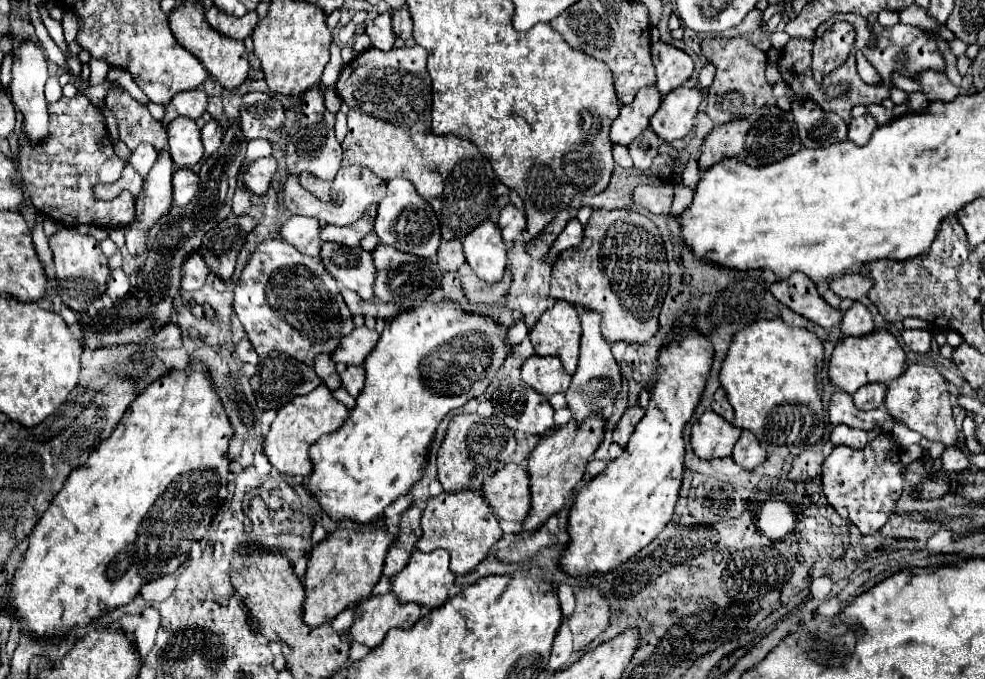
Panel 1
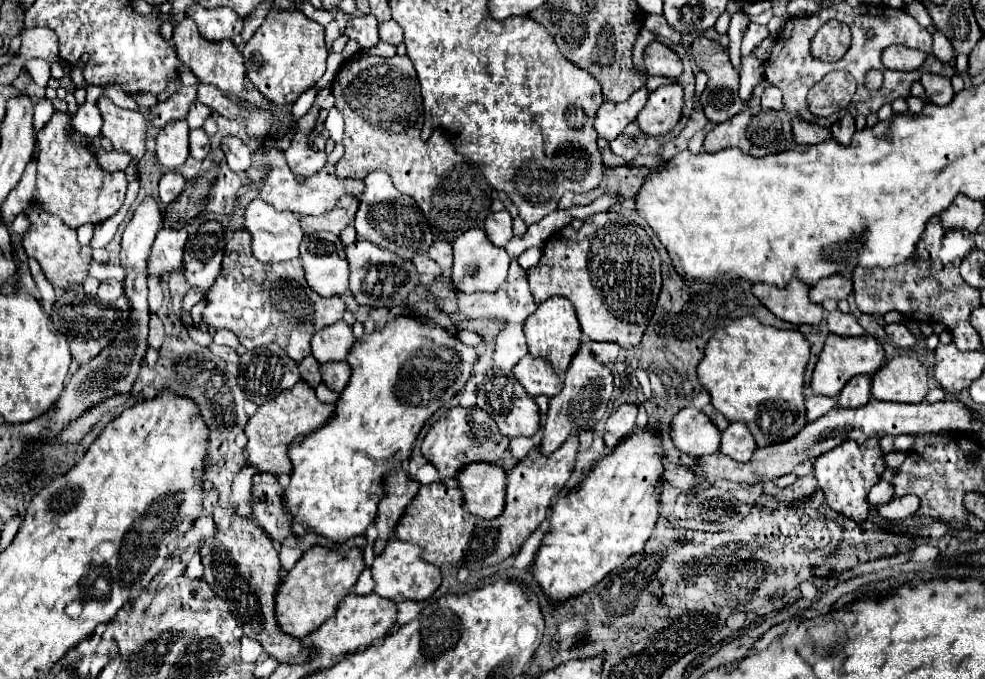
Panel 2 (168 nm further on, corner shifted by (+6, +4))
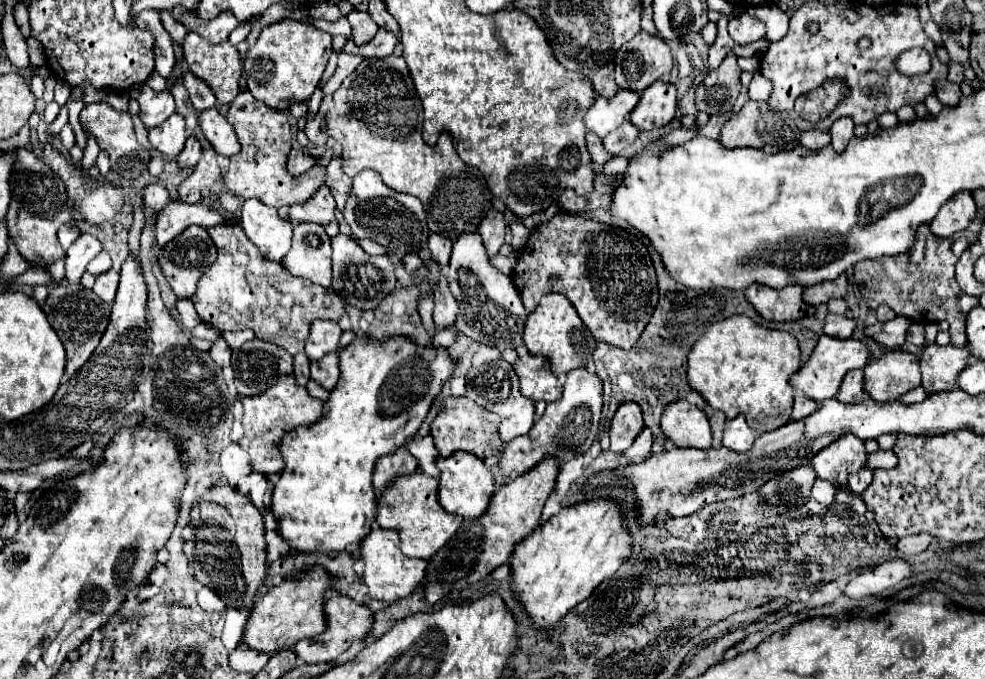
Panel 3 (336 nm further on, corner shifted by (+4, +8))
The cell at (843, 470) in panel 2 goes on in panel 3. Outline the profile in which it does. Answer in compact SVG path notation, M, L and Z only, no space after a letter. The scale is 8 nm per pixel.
M842 435L830 447L824 447L812 459L812 467L816 475L824 481L830 481L834 487L850 491L848 475L866 467L868 453L864 449L862 439L854 439L854 435Z

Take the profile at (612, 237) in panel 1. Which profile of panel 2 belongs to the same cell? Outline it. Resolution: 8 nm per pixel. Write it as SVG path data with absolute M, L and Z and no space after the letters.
M612 211L586 217L578 231L562 227L546 239L540 263L528 271L532 297L538 305L554 295L570 299L586 337L632 349L652 319L662 285L660 271L648 271L648 265L660 267L660 251L650 251L650 243L640 225Z

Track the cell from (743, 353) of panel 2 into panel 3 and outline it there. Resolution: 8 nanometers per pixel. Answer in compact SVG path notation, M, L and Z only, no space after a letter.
M732 315L720 323L714 323L688 355L688 379L690 387L698 391L712 409L720 409L728 419L744 415L746 423L758 433L774 431L790 421L790 407L794 403L794 389L790 387L790 375L800 369L800 345L794 335L778 329L766 329L754 323L746 315Z

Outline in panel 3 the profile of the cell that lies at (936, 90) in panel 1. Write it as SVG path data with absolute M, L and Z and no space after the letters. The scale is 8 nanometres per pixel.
M940 79L938 81L938 87L936 87L936 97L944 103L944 105L956 105L962 97L960 93L960 85L958 83L952 83L948 79Z

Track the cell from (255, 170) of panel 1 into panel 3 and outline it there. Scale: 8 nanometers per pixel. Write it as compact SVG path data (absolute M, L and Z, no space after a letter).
M216 107L202 111L200 127L218 155L232 157L242 149L238 143L238 137L234 135L234 127L230 127L230 123L220 115L220 111Z

